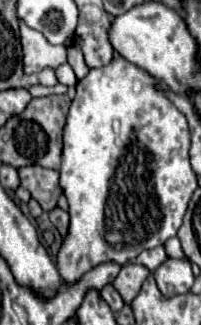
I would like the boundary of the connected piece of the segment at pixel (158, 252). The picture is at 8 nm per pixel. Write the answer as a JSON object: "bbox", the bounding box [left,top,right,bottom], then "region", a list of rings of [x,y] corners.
{"bbox":[137,246,167,272],"region":[[[163,246],[153,248],[153,250],[145,250],[145,252],[141,252],[141,254],[137,256],[137,262],[143,264],[143,266],[147,266],[151,272],[157,270],[165,260],[167,260],[167,252],[165,252]]]}

